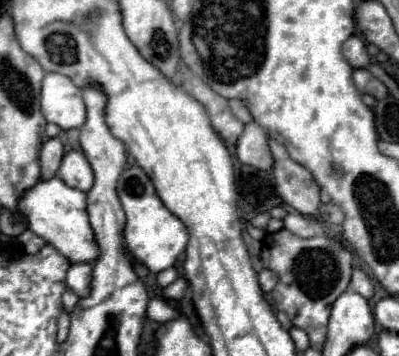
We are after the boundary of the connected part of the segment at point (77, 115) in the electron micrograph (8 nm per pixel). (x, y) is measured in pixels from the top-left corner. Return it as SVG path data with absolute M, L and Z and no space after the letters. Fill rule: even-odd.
M46 73L42 81L42 115L60 129L78 129L86 121L82 89L60 73Z

